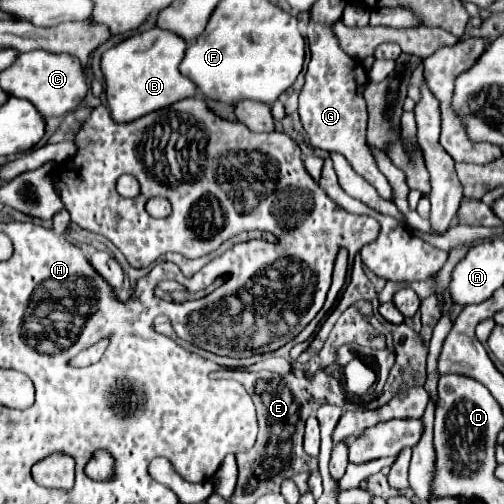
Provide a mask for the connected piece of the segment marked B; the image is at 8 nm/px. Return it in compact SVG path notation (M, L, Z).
M152 27L120 41L116 47L102 53L100 69L106 81L104 93L110 115L116 123L128 123L132 119L138 119L156 109L170 107L172 103L198 93L196 85L178 71L178 65L184 57L184 49L186 43L178 35Z

